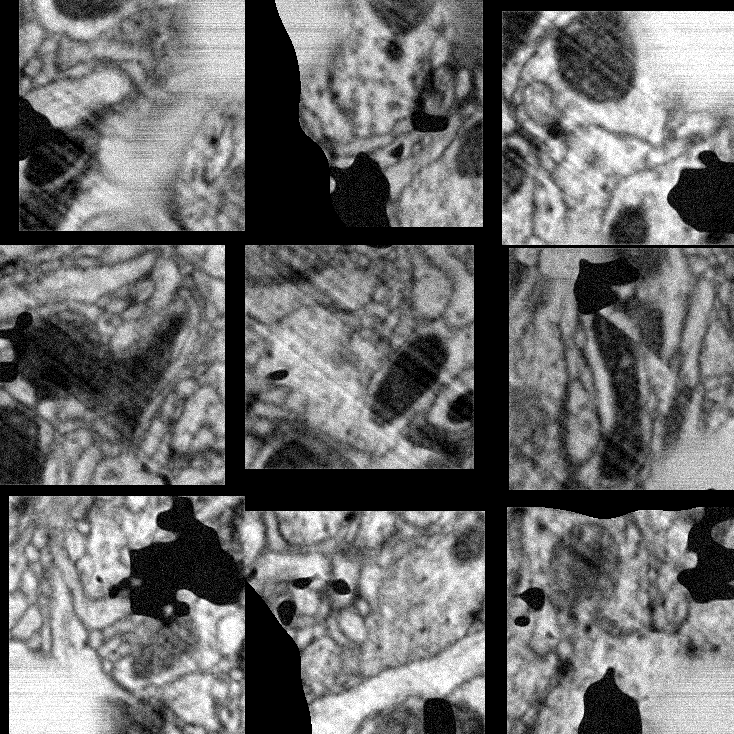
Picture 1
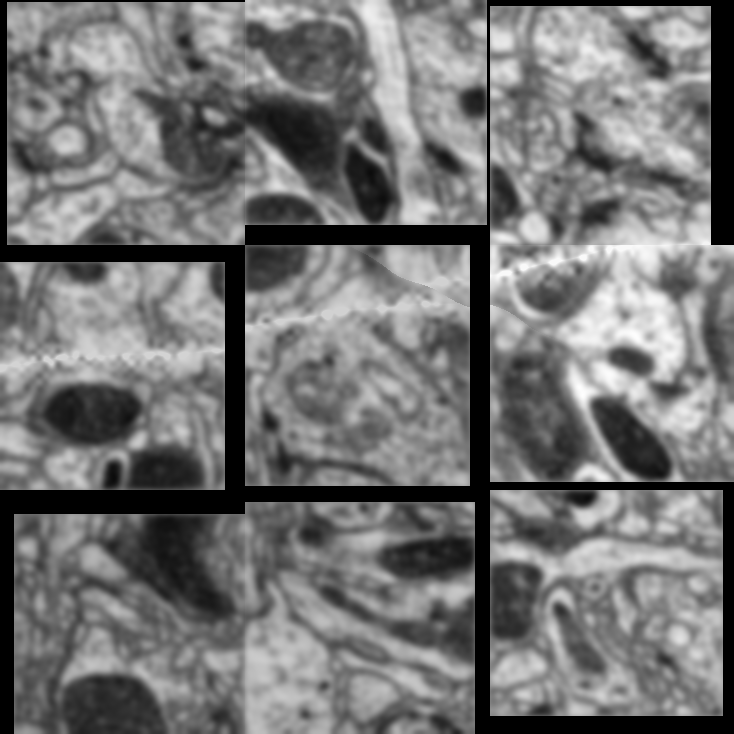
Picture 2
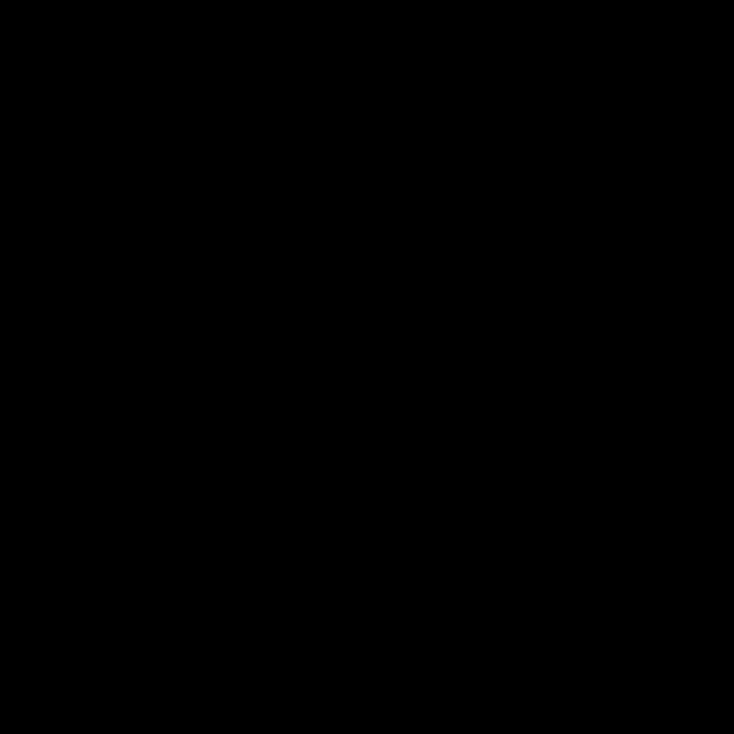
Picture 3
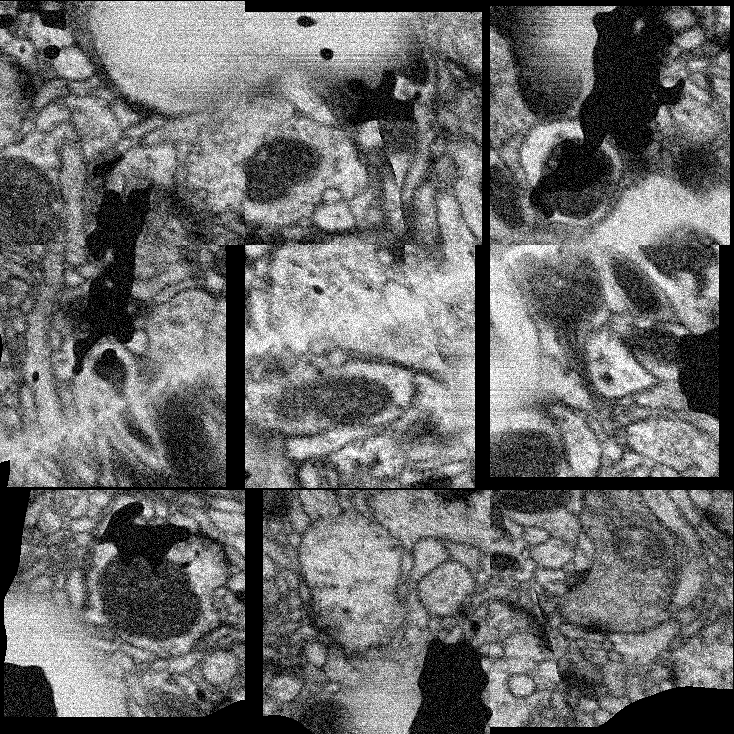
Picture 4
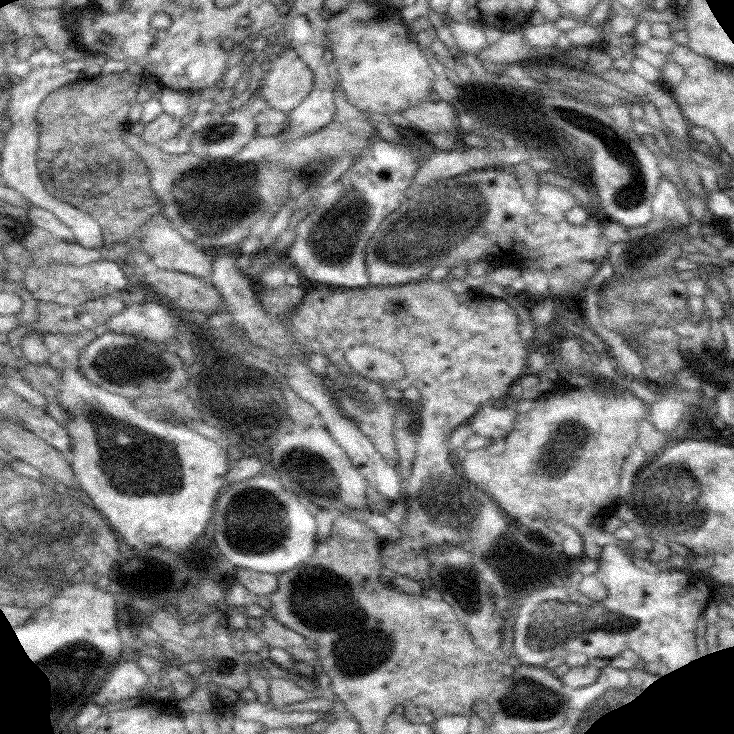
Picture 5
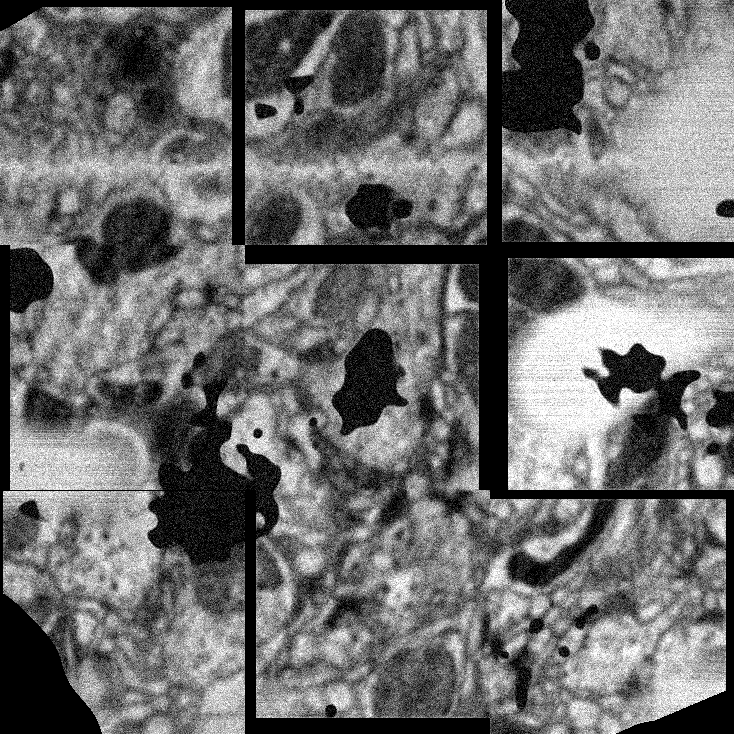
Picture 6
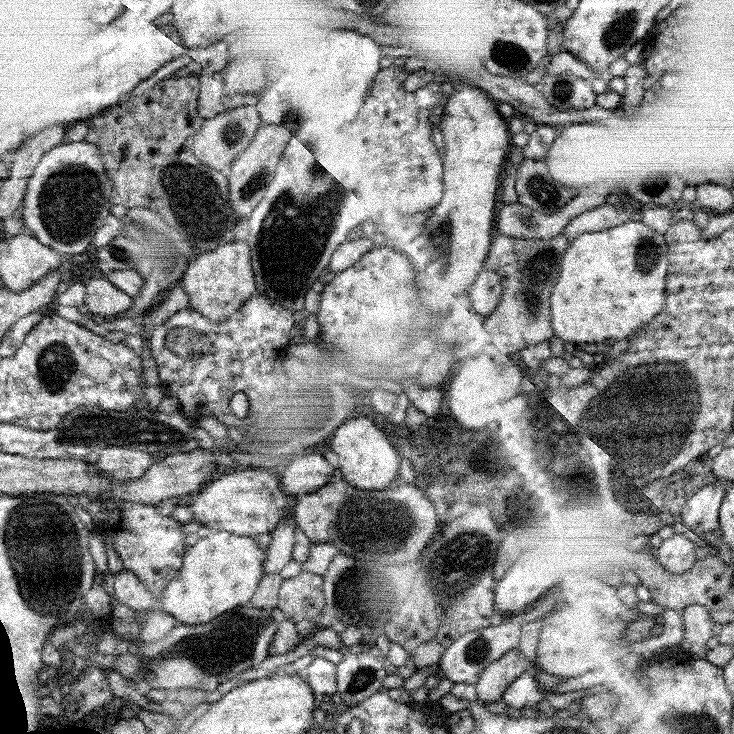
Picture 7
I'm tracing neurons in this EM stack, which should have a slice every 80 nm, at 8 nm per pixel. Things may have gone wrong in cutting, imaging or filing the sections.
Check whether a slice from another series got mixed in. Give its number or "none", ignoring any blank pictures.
7

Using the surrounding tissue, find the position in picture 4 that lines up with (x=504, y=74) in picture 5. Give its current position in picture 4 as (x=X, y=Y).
(x=227, y=500)

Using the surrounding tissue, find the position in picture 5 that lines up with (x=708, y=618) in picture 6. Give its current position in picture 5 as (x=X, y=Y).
(x=670, y=7)

